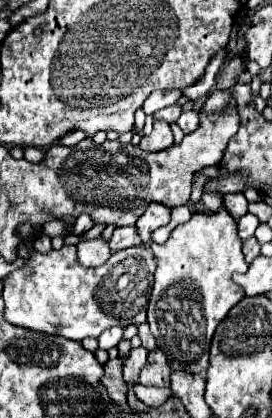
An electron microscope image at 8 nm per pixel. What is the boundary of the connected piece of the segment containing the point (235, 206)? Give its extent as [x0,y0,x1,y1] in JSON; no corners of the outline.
[224,193,248,221]

